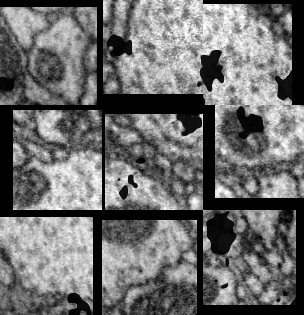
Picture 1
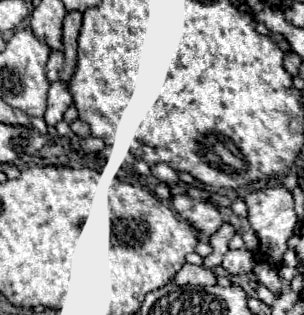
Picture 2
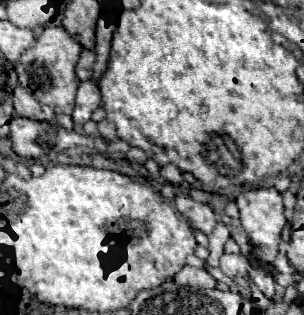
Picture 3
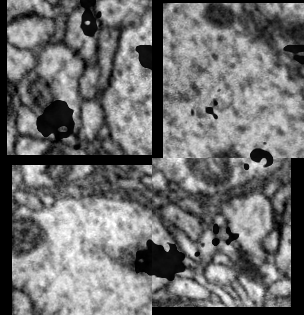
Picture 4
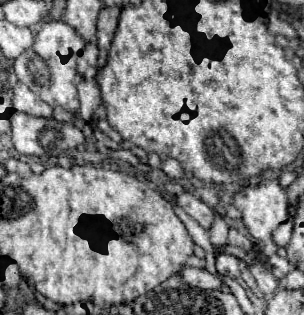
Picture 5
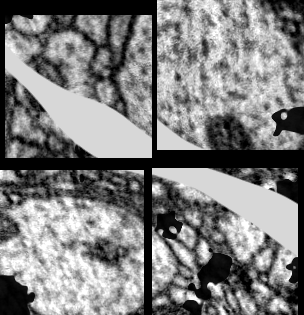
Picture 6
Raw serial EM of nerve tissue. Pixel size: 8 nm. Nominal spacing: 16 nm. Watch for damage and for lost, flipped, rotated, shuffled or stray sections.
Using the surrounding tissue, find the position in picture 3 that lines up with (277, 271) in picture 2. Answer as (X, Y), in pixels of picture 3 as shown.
(271, 276)

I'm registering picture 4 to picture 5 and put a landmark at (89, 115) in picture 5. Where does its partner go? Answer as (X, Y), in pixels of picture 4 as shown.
(93, 135)

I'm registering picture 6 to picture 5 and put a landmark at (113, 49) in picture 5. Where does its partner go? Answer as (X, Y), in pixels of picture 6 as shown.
(127, 51)

